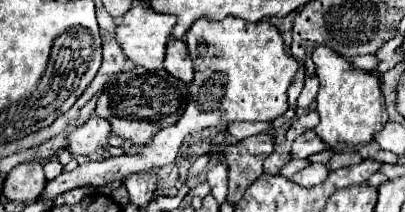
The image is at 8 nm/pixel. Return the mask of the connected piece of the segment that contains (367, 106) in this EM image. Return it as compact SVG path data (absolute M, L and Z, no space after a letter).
M316 47L312 53L312 61L316 65L316 75L320 81L316 105L320 113L320 123L316 125L318 137L330 145L330 149L336 147L336 143L368 143L376 131L380 131L386 121L388 113L384 107L384 95L382 95L382 81L380 75L374 71L362 71L356 69L344 55L332 51L330 47Z

